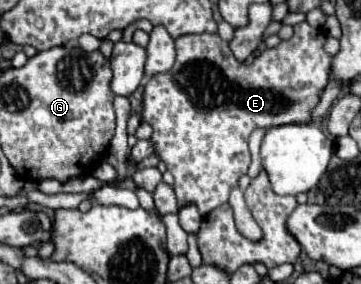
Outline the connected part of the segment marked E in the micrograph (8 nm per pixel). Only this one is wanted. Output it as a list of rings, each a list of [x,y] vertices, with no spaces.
[[[300,22],[294,26],[294,36],[286,42],[280,42],[276,48],[266,48],[264,52],[260,52],[250,64],[246,62],[238,62],[228,46],[228,42],[224,42],[218,34],[192,34],[192,36],[182,36],[176,38],[176,62],[172,66],[172,70],[164,72],[164,74],[154,74],[148,84],[144,86],[144,112],[142,118],[154,128],[152,134],[152,142],[156,144],[156,152],[160,154],[160,158],[166,162],[168,170],[174,176],[174,192],[178,198],[178,204],[182,206],[184,202],[192,202],[198,206],[200,214],[206,216],[210,210],[218,208],[220,204],[228,202],[228,194],[234,186],[238,186],[240,176],[244,176],[248,172],[250,166],[250,152],[248,152],[248,138],[254,130],[258,128],[272,128],[272,126],[280,126],[280,124],[308,124],[312,122],[312,110],[316,108],[316,104],[320,102],[320,96],[330,80],[330,70],[332,70],[332,56],[324,50],[326,44],[326,34],[318,28],[312,28],[308,22]]]

